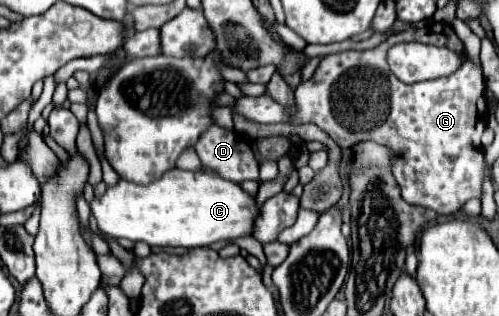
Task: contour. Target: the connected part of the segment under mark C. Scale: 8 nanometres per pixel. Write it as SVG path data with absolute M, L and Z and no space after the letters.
M171 169L149 185L135 185L121 179L115 187L107 187L101 199L95 197L91 209L97 227L115 239L141 239L151 247L185 249L253 235L253 221L259 217L257 199L243 191L239 183L221 179L213 173L185 169Z

